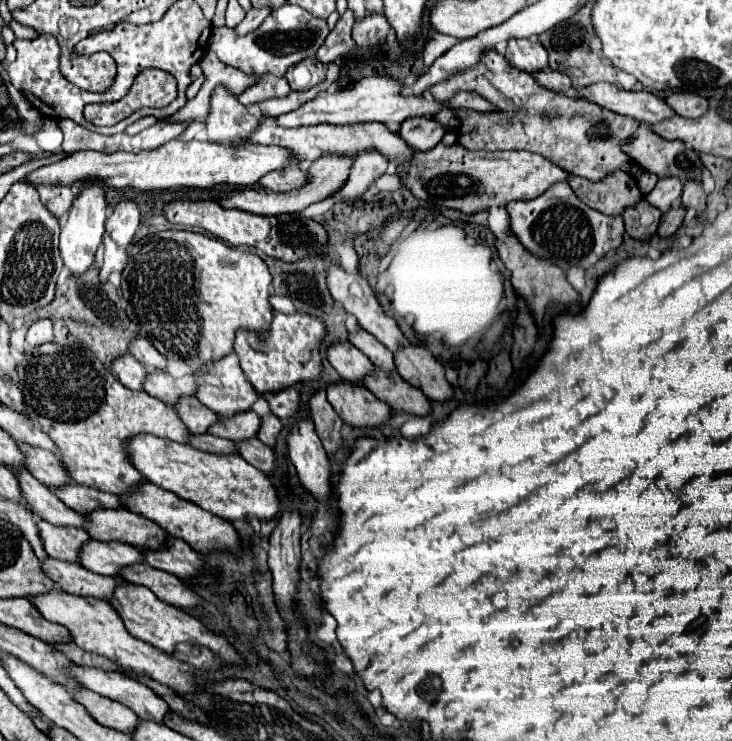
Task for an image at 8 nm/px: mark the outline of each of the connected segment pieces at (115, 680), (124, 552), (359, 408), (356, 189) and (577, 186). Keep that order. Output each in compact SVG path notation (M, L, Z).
M73 666L67 668L67 672L85 688L129 706L141 720L153 720L157 724L163 724L165 716L169 714L169 704L165 704L161 696L157 696L145 684L139 684L137 680L127 678L119 672L85 666Z
M91 540L81 550L83 568L105 576L119 576L123 568L139 562L145 562L145 554L139 548L123 542Z
M333 384L327 388L327 400L341 420L353 428L377 428L393 418L391 408L377 400L365 386Z
M367 152L355 158L349 178L345 180L345 184L331 196L333 200L355 200L359 198L363 192L367 192L367 188L385 174L389 162L379 154L379 152Z
M613 172L601 182L571 176L569 184L585 204L609 216L623 214L625 208L633 208L643 198L637 180L625 172Z

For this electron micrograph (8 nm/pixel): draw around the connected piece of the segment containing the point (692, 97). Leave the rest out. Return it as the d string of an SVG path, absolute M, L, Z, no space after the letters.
M675 92L665 102L683 118L697 118L709 110L709 100L703 96L697 96L697 94Z

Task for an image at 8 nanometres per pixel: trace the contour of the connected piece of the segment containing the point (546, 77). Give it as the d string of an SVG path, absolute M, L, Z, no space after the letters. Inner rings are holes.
M539 72L537 74L537 82L543 86L543 88L547 88L547 90L551 90L551 92L563 92L563 90L567 90L567 88L573 88L571 86L571 78L567 76L567 74L561 74L561 72Z

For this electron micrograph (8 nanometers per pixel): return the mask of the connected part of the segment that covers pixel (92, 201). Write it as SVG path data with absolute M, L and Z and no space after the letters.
M101 184L85 186L69 210L69 216L61 230L61 242L59 242L59 252L61 252L63 264L69 268L69 272L73 276L85 274L95 264L95 252L101 246L101 238L105 232L105 218L107 218L105 188Z

